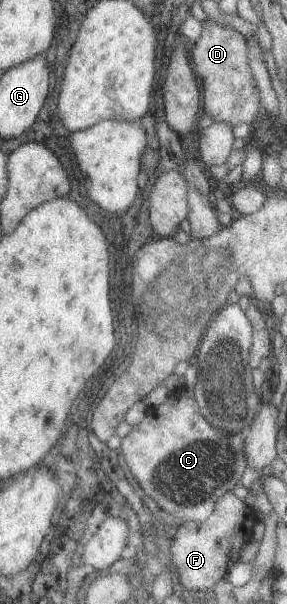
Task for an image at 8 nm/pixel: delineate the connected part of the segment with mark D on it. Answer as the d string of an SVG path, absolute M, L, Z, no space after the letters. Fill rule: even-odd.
M208 19L201 24L200 35L190 49L190 65L192 65L192 71L194 71L193 76L202 79L202 112L206 111L214 122L224 122L230 127L240 123L253 125L258 119L256 114L260 109L261 99L247 62L245 37L236 30L221 26Z

